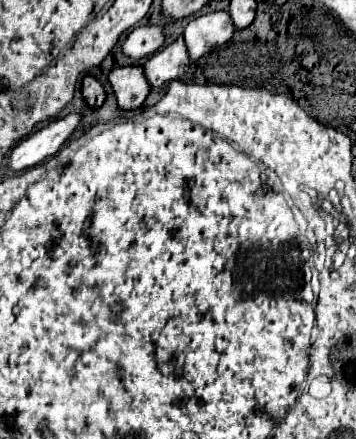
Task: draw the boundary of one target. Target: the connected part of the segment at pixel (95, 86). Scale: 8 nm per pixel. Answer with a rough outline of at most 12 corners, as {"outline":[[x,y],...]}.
{"outline":[[88,75],[82,81],[82,97],[90,109],[106,99],[102,83]]}

